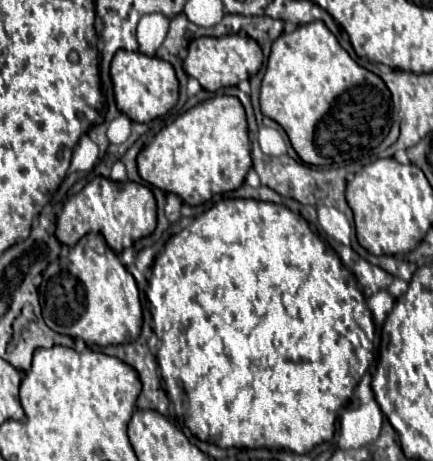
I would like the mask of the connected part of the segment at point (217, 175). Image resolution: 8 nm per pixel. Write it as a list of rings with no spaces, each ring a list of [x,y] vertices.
[[[214,96],[214,98],[208,98],[206,102],[190,108],[188,112],[178,116],[170,126],[162,128],[154,136],[154,140],[138,154],[140,176],[164,192],[178,194],[190,206],[210,202],[218,194],[240,188],[250,166],[252,166],[252,156],[250,156],[246,114],[244,114],[242,102],[236,96]]]

